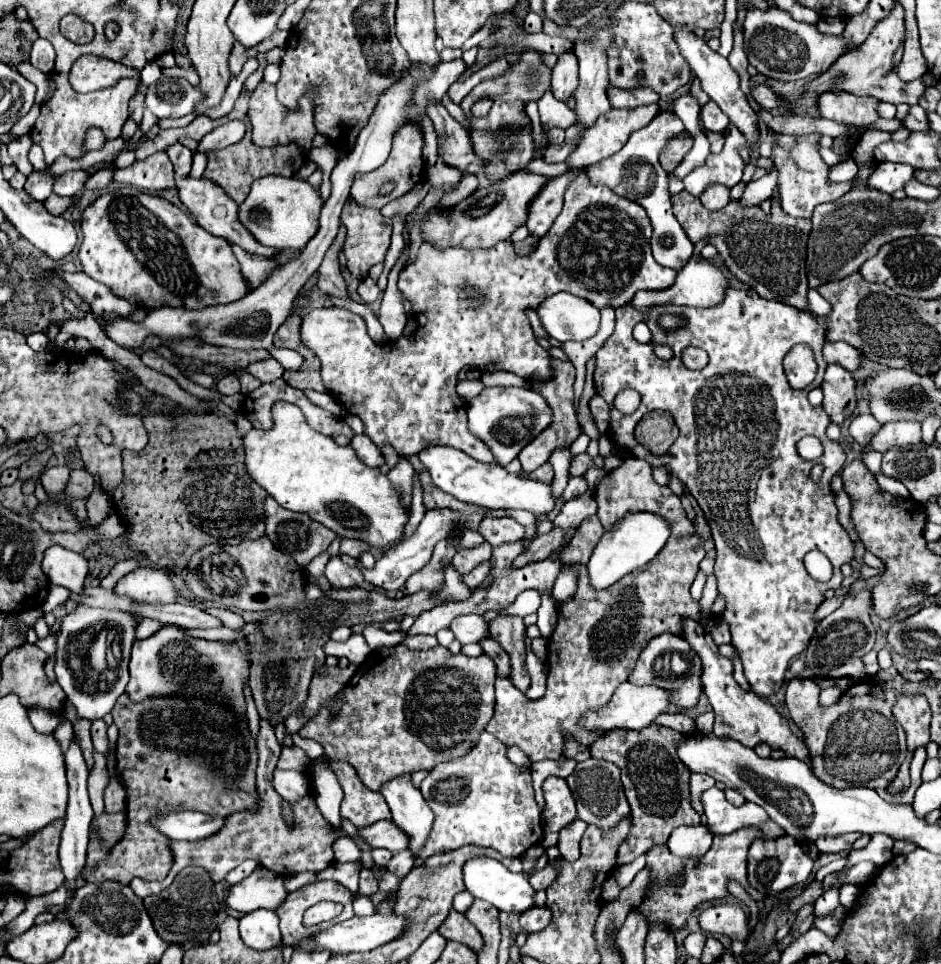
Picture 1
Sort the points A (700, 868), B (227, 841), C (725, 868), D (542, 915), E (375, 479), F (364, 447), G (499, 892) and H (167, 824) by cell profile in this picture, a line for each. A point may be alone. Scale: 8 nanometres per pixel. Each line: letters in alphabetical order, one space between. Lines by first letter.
A C
B
D
E
F
G
H

